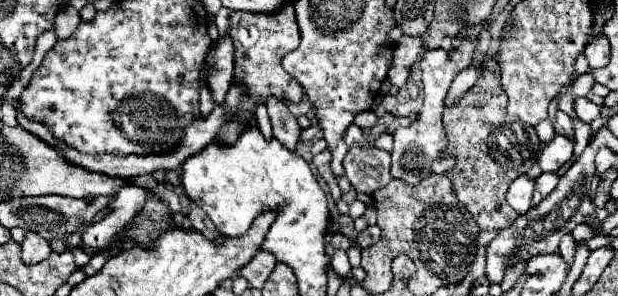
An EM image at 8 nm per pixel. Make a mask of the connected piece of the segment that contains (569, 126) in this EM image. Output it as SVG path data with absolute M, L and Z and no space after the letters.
M557 111L557 121L553 123L553 129L559 133L559 135L567 135L569 139L575 137L575 131L573 131L573 119L563 113L563 111Z

